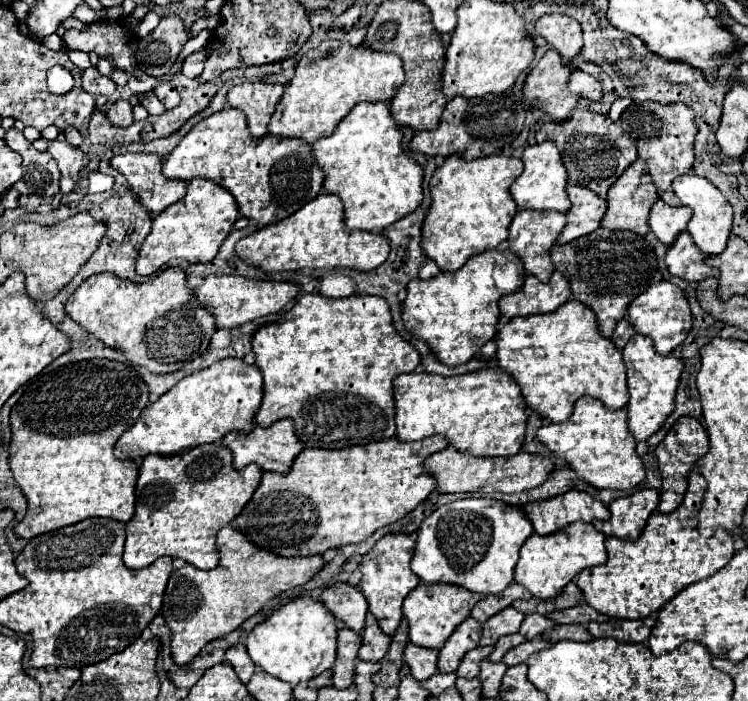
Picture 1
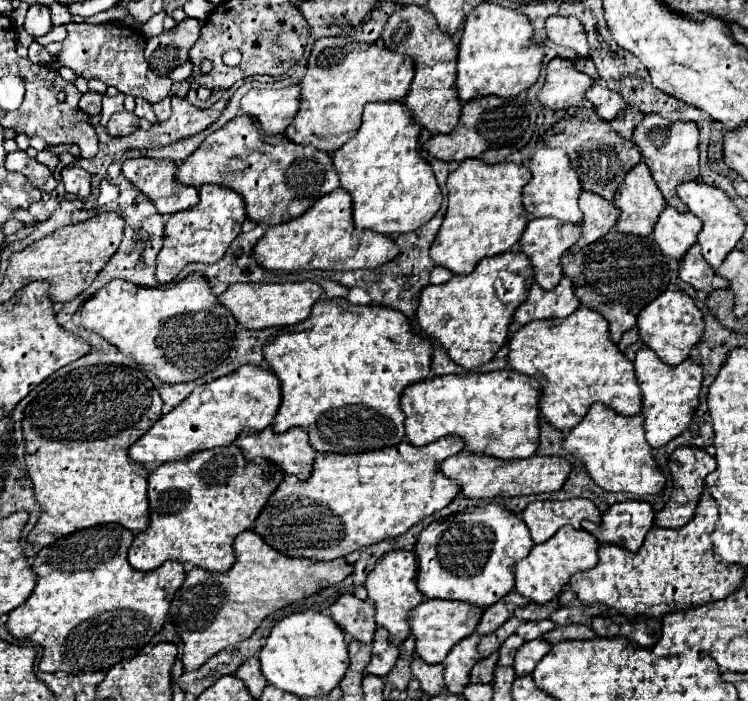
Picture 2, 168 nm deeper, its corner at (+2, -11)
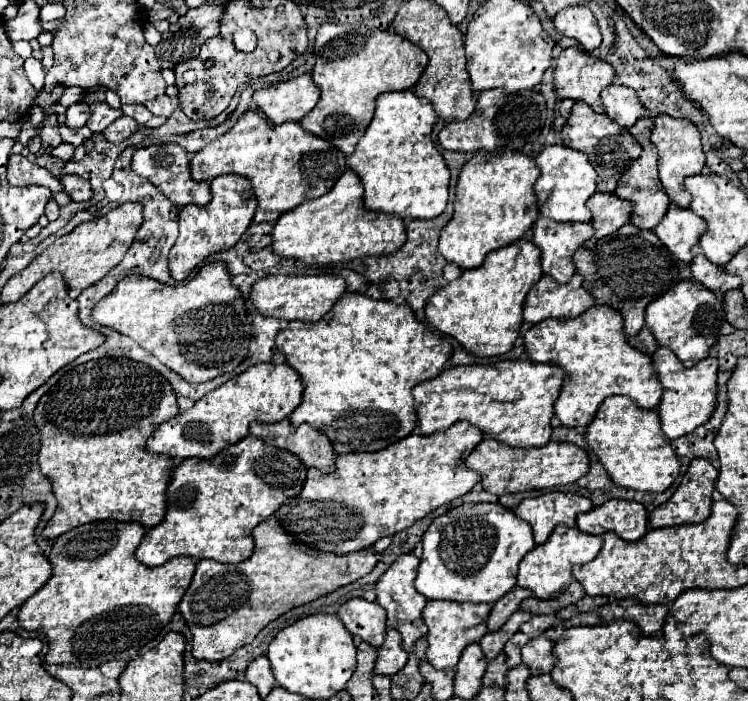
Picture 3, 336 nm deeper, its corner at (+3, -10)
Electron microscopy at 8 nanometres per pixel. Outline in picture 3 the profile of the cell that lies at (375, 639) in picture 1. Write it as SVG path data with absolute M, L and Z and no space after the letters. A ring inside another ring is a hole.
M388 629L386 631L386 641L384 645L378 649L378 659L376 659L376 667L374 671L378 675L394 675L398 673L406 661L408 661L408 653L400 647L400 633L396 629Z

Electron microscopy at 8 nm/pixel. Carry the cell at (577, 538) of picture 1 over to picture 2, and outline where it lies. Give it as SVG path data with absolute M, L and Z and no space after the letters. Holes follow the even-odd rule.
M563 526L561 530L555 532L553 538L549 538L543 544L535 544L529 556L517 562L515 590L537 604L547 604L561 592L561 588L569 582L569 578L575 572L585 572L597 566L597 560L599 560L597 548L599 548L599 542L589 532L575 530L571 526Z

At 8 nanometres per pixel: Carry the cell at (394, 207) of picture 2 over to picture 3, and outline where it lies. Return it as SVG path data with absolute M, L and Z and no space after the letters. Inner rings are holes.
M412 89L408 91L392 91L382 93L378 97L376 113L366 129L362 141L356 145L356 151L348 155L348 167L358 173L364 183L364 205L370 211L382 213L396 213L402 219L436 219L446 211L448 205L448 187L450 187L450 171L448 165L432 141L432 129L438 121L438 115L432 103L424 97L414 95Z

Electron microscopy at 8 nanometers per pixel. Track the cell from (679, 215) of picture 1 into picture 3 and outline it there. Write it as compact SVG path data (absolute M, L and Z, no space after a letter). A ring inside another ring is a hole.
M676 203L670 205L664 219L654 229L658 239L662 239L662 243L684 263L692 261L690 249L698 245L704 231L706 231L704 219L698 219L694 211L682 209Z

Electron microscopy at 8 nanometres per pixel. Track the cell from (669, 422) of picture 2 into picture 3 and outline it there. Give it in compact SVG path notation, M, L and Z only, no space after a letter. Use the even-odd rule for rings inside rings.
M660 347L654 353L654 367L658 371L658 379L664 387L662 401L658 405L660 421L662 421L662 431L666 433L668 439L682 437L686 433L692 433L696 427L704 425L714 409L716 409L716 395L718 395L718 359L714 355L702 359L694 367L686 369L678 357L674 357L674 351Z

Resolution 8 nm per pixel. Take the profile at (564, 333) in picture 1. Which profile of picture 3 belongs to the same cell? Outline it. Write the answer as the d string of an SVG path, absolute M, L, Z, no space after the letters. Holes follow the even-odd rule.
M596 305L576 319L548 319L524 335L528 355L536 363L552 363L566 369L562 393L554 405L564 427L588 427L606 397L628 395L640 407L653 409L662 397L652 355L634 349L622 331L622 315L614 307Z

